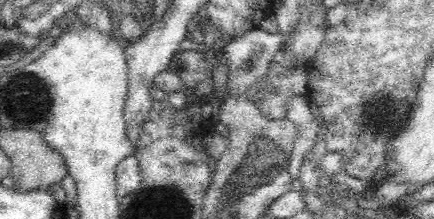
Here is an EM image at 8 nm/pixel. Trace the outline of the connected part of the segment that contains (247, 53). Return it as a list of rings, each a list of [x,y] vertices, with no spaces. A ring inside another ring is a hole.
[[[257,27],[229,38],[221,44],[218,49],[228,58],[226,62],[229,68],[226,90],[228,92],[246,92],[255,82],[259,82],[267,74],[273,56],[280,50],[286,37],[287,34],[281,34],[279,31],[271,34]]]

